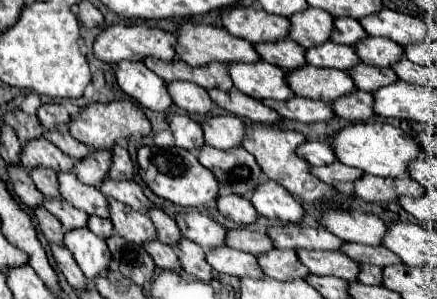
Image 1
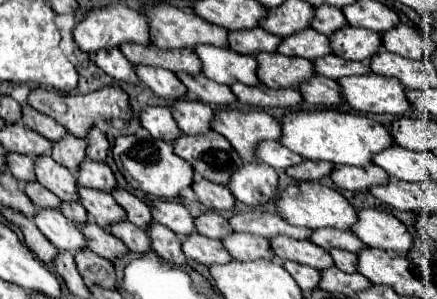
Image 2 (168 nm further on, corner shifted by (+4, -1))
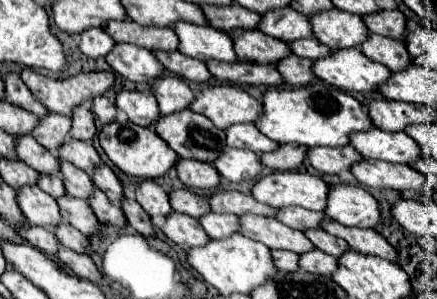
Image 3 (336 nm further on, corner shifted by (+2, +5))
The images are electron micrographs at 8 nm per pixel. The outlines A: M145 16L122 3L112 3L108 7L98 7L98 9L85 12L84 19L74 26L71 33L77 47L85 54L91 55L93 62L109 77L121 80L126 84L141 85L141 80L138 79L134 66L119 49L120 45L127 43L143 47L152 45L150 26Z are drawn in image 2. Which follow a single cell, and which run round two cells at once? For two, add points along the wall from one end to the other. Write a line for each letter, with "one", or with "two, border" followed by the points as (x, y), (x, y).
A: two, border (118, 49), (100, 49), (91, 55)

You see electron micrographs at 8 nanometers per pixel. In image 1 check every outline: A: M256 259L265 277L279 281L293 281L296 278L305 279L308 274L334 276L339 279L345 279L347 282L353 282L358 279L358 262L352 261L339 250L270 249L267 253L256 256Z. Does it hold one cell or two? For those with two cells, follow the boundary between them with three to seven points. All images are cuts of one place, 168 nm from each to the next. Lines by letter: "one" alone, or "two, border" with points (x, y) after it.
A: two, border (295, 250), (297, 259), (309, 273)

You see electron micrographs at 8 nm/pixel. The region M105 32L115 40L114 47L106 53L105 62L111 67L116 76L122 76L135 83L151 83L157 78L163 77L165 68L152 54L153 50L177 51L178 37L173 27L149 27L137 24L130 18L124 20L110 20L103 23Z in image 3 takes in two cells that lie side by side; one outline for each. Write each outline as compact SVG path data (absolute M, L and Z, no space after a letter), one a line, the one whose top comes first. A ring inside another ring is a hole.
M130 18L103 23L105 32L118 42L127 42L148 50L178 50L178 37L173 27L149 27L137 24Z
M127 42L115 43L104 59L116 76L135 83L151 83L165 73L151 50Z

